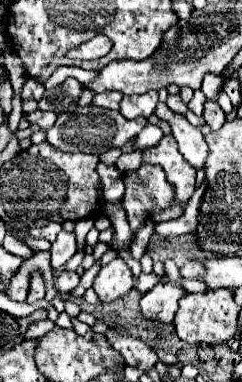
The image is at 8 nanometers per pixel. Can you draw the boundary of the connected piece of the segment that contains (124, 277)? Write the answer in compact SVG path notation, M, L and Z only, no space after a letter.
M117 257L111 263L107 263L105 267L101 267L101 271L95 277L93 289L99 295L101 301L115 301L123 295L127 295L131 291L131 287L135 287L135 279L127 267L127 263Z

